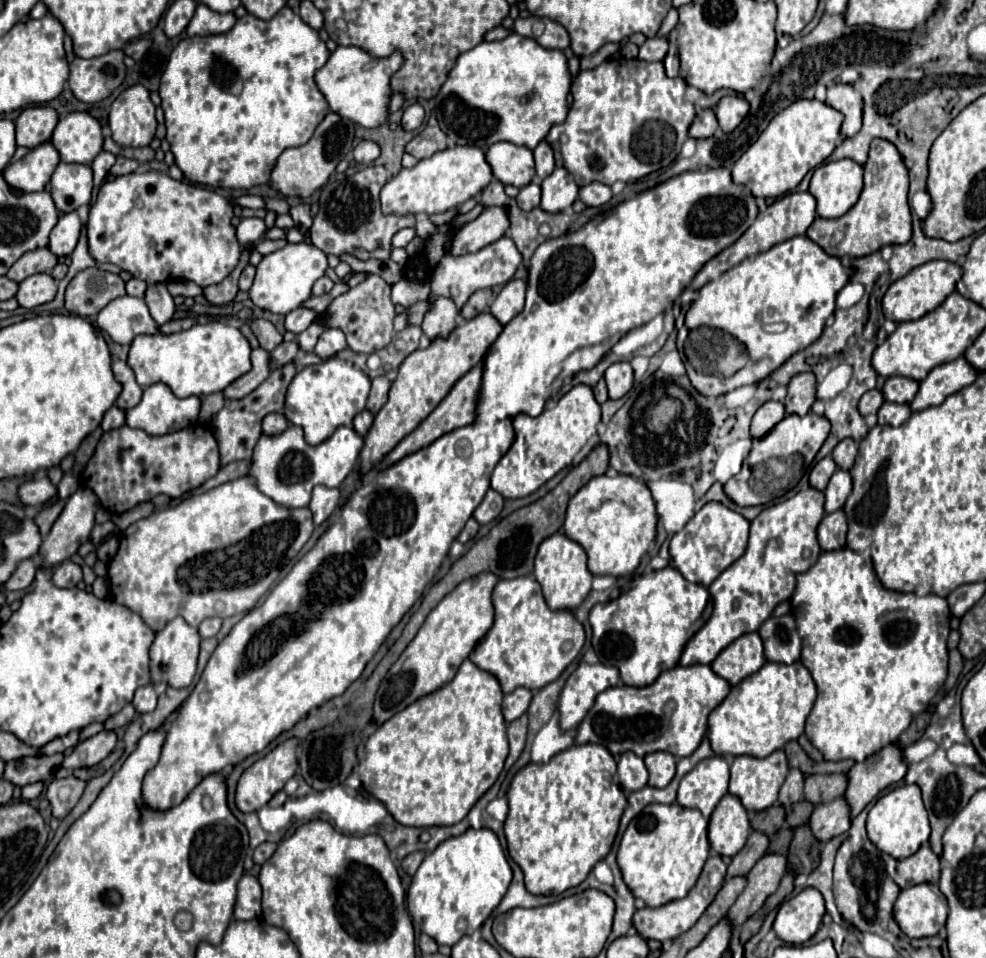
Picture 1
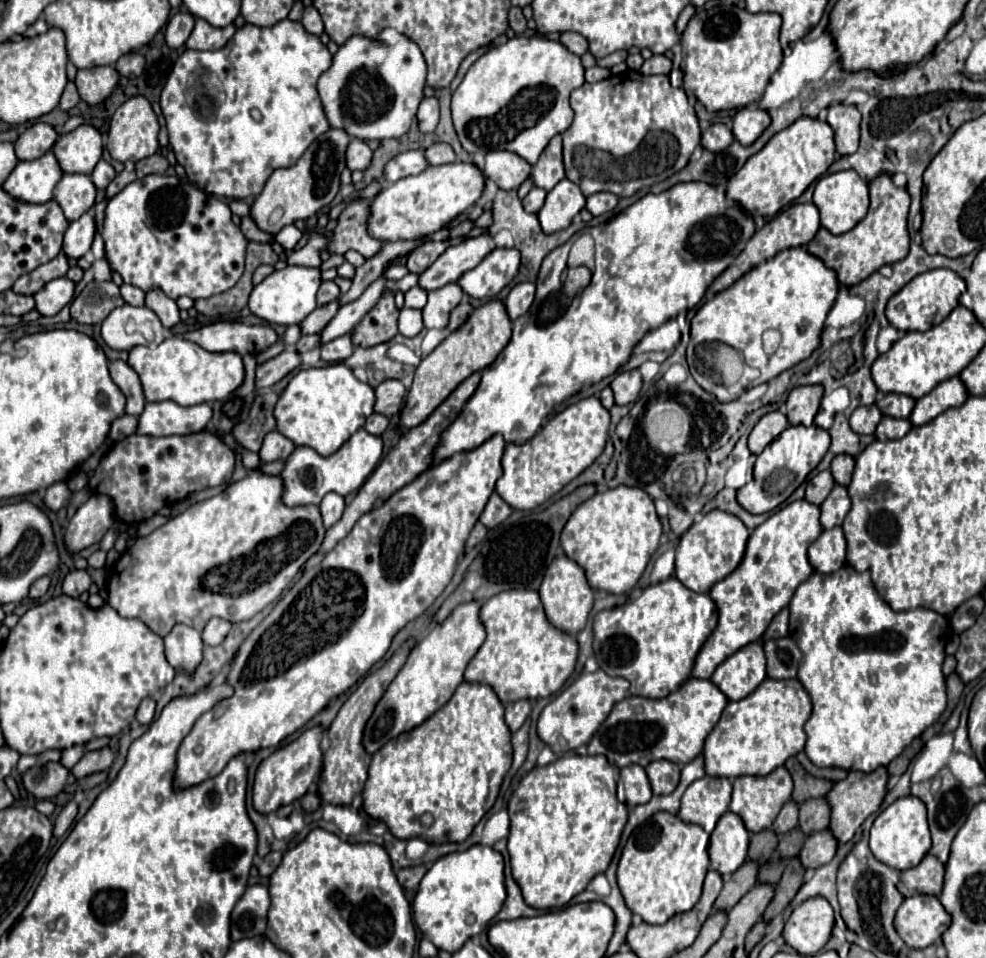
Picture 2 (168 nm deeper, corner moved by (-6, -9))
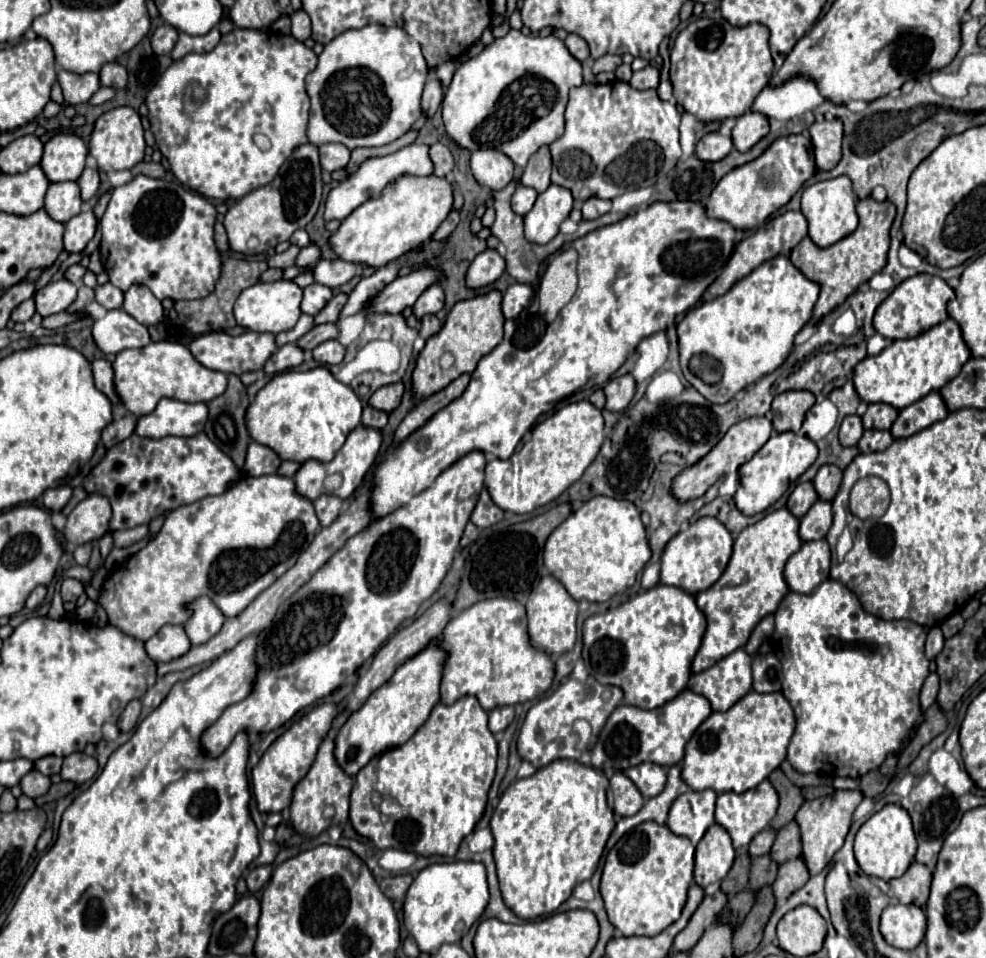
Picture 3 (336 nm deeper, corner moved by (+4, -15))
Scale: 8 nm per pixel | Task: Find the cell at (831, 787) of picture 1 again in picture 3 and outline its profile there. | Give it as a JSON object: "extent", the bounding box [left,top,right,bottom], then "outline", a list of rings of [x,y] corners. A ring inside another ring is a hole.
{"extent":[772,821,802,863],"outline":[[[796,821],[788,823],[786,827],[782,827],[778,831],[778,837],[772,845],[772,859],[778,863],[784,863],[788,859],[794,859],[802,853],[802,835],[800,835],[800,827]]]}

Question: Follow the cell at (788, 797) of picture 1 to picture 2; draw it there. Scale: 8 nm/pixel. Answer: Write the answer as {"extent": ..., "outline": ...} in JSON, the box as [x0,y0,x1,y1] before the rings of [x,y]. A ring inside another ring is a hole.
{"extent":[772,801,798,837],"outline":[[[788,801],[782,807],[782,811],[778,813],[778,817],[776,817],[774,825],[772,825],[772,831],[780,837],[780,835],[792,831],[796,825],[798,825],[798,805],[794,805],[794,801]]]}

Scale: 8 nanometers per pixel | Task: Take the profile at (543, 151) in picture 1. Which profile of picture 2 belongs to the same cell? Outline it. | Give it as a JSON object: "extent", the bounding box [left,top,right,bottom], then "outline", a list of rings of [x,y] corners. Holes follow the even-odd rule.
{"extent":[532,135,566,191],"outline":[[[556,135],[542,151],[538,163],[532,167],[532,179],[536,187],[550,191],[564,177],[566,175],[564,175],[564,165],[562,165],[562,139],[560,135]]]}

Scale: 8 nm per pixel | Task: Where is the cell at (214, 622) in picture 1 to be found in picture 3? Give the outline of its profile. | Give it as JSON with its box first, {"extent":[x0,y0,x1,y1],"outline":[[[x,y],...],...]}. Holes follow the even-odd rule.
{"extent":[184,597,226,645],"outline":[[[208,597],[196,599],[190,605],[190,609],[192,609],[192,617],[184,625],[184,629],[192,645],[204,645],[208,643],[208,639],[212,639],[220,631],[226,619]]]}

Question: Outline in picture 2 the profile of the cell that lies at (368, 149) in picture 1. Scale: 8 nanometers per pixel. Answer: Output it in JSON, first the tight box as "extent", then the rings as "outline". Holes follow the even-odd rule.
{"extent":[346,139,372,171],"outline":[[[352,139],[346,147],[346,167],[350,171],[354,169],[366,169],[372,159],[372,149],[362,139]]]}

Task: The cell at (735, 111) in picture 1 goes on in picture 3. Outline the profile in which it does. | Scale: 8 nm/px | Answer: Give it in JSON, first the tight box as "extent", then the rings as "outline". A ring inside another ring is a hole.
{"extent":[732,111,768,153],"outline":[[[748,111],[736,119],[736,125],[732,129],[732,143],[738,151],[744,153],[752,145],[756,145],[766,133],[768,133],[768,119],[760,113]]]}

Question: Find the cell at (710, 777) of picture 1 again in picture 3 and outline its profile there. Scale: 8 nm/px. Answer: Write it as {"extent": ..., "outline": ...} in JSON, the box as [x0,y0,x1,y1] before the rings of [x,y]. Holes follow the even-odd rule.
{"extent":[666,791,716,845],"outline":[[[686,791],[680,795],[668,813],[666,825],[674,835],[688,837],[694,845],[702,839],[704,831],[714,825],[714,805],[716,805],[716,791]]]}

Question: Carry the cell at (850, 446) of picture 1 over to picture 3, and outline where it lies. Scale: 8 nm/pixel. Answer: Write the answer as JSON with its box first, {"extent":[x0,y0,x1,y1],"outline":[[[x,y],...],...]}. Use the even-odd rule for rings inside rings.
{"extent":[814,465,842,501],"outline":[[[824,465],[820,467],[818,475],[814,477],[814,487],[818,491],[818,497],[824,501],[832,501],[836,491],[842,483],[842,471],[836,465]]]}

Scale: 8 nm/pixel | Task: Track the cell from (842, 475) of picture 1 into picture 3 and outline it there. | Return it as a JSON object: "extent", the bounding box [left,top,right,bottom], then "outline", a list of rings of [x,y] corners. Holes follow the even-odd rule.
{"extent":[800,499,832,541],"outline":[[[820,499],[802,517],[800,537],[802,537],[802,541],[818,541],[818,539],[826,537],[830,527],[832,527],[832,505],[830,505],[830,501]]]}

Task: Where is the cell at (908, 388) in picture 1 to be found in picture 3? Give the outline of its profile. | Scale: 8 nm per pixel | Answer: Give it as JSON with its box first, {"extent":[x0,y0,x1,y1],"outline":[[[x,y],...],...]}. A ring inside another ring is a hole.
{"extent":[862,403,898,429],"outline":[[[872,403],[868,405],[868,411],[862,415],[862,423],[864,423],[864,429],[890,429],[896,417],[898,417],[898,411],[892,405]]]}

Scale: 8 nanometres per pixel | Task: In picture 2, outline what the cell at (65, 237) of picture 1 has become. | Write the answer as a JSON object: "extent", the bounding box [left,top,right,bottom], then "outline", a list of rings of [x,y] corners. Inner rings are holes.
{"extent":[64,213,94,259],"outline":[[[84,213],[80,219],[72,221],[66,235],[64,235],[64,253],[72,259],[80,259],[84,253],[90,251],[94,241],[94,217],[90,213]]]}

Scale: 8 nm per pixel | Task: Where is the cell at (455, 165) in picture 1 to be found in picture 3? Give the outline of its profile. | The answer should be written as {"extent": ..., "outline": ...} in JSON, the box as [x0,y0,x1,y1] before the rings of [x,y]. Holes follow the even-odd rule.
{"extent":[330,175,454,267],"outline":[[[402,175],[396,183],[384,187],[380,199],[368,199],[368,203],[356,207],[356,211],[352,211],[330,237],[330,243],[344,261],[384,267],[420,243],[426,243],[452,211],[452,203],[454,191],[446,177]]]}

